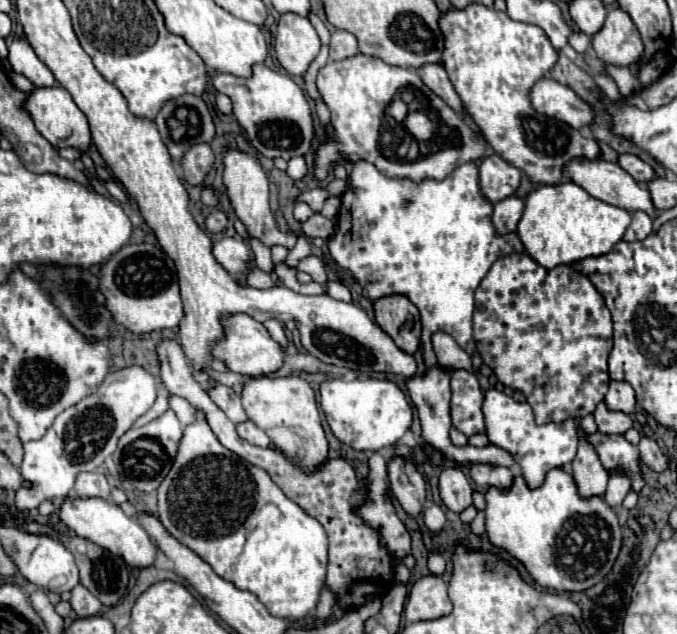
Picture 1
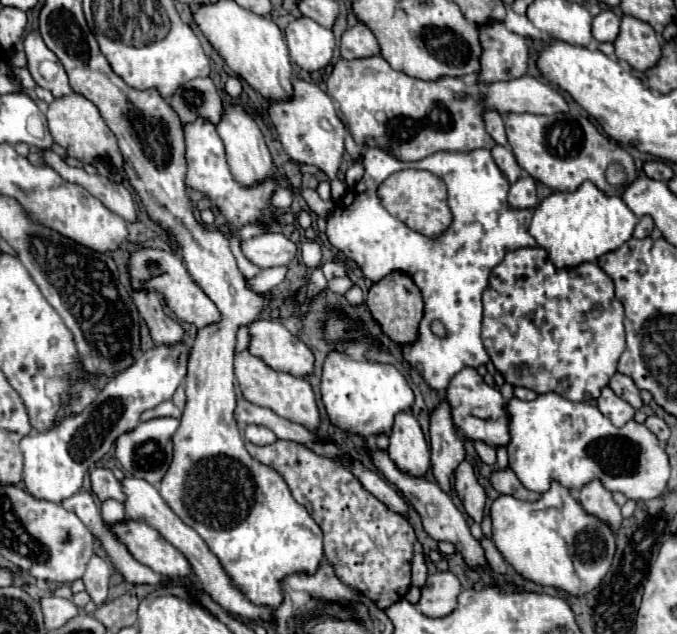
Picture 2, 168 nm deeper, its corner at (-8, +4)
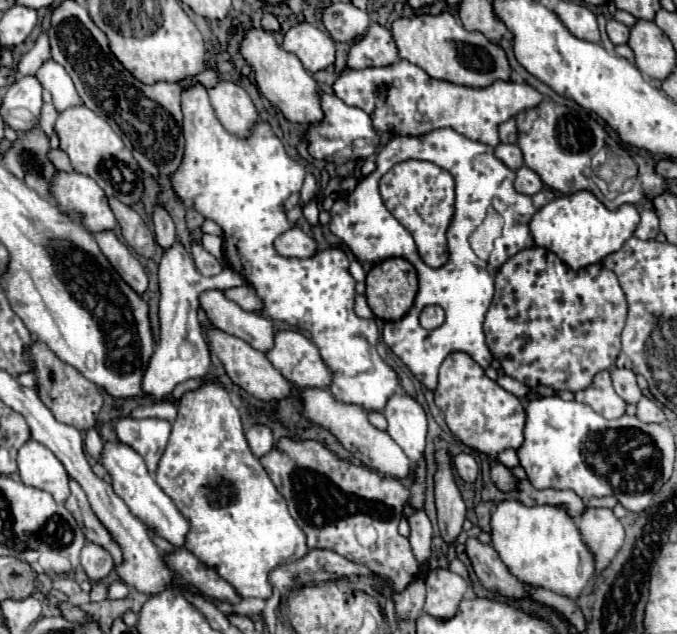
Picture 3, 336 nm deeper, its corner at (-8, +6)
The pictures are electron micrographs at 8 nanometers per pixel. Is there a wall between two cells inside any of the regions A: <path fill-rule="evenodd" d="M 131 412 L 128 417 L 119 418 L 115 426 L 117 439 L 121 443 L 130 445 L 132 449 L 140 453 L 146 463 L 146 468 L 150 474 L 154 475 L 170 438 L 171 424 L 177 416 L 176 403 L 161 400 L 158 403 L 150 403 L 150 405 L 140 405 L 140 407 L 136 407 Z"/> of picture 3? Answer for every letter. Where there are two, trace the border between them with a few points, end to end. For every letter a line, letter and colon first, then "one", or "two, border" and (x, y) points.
A: two, border (128, 416), (134, 419), (162, 418), (170, 424)

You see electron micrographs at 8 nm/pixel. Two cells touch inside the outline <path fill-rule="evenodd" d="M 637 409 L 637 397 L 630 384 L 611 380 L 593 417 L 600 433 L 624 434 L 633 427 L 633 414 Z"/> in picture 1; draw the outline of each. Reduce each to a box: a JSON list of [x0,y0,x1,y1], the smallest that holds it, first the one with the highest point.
[[603,381,638,416],[593,400,633,434]]

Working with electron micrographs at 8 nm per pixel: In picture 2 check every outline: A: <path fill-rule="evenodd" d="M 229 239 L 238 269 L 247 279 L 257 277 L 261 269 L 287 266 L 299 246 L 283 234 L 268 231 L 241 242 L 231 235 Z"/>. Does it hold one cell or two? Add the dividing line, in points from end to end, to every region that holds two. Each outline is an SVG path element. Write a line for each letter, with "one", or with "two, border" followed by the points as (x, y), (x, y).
A: two, border (241, 242), (239, 245), (241, 252), (251, 262), (261, 268)

